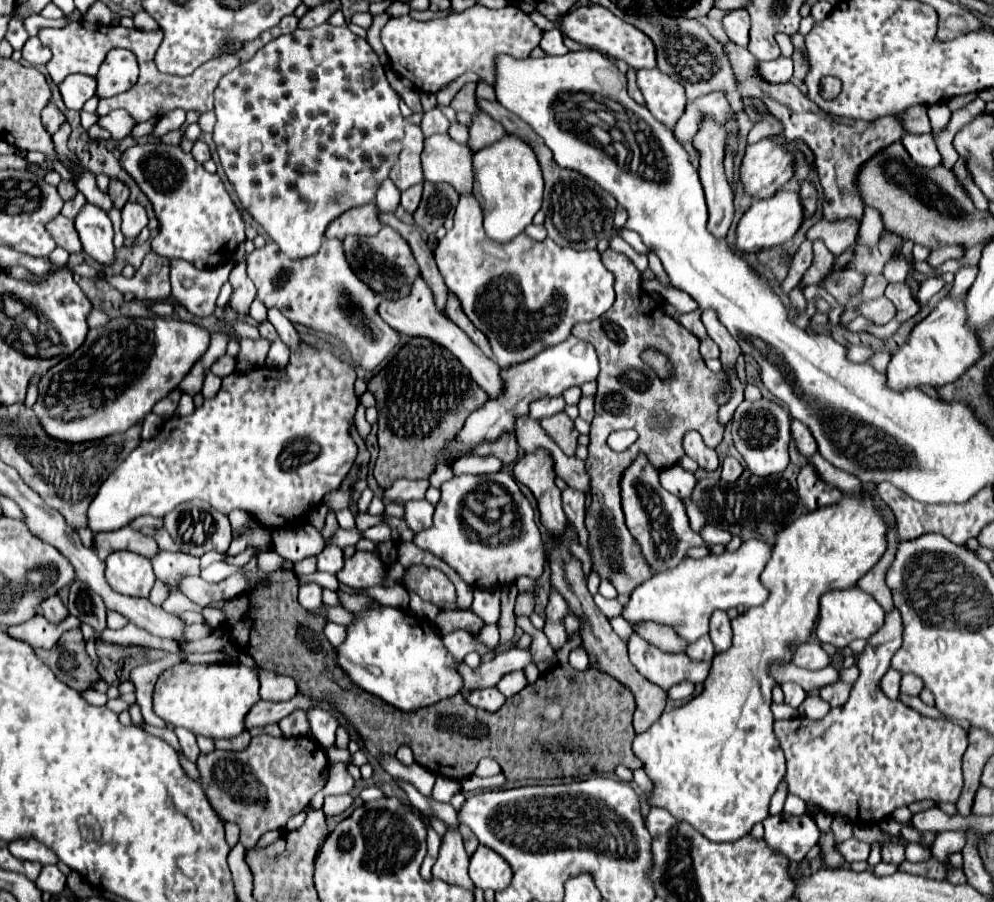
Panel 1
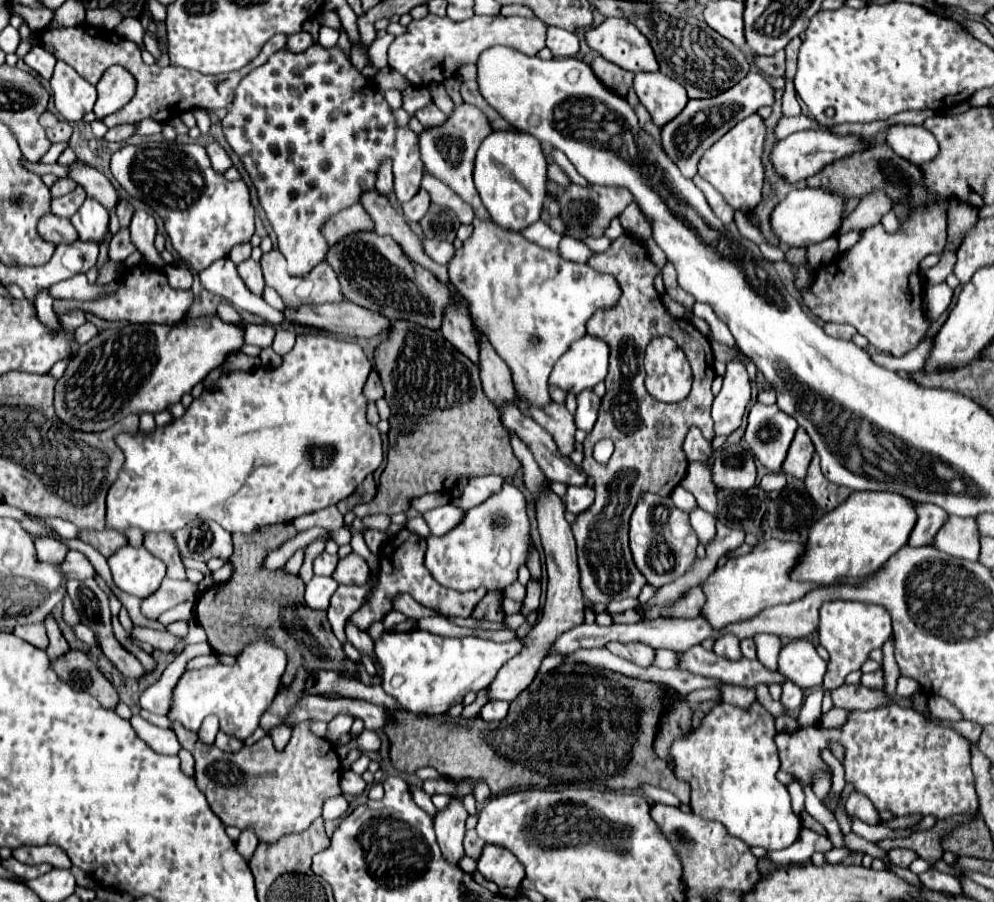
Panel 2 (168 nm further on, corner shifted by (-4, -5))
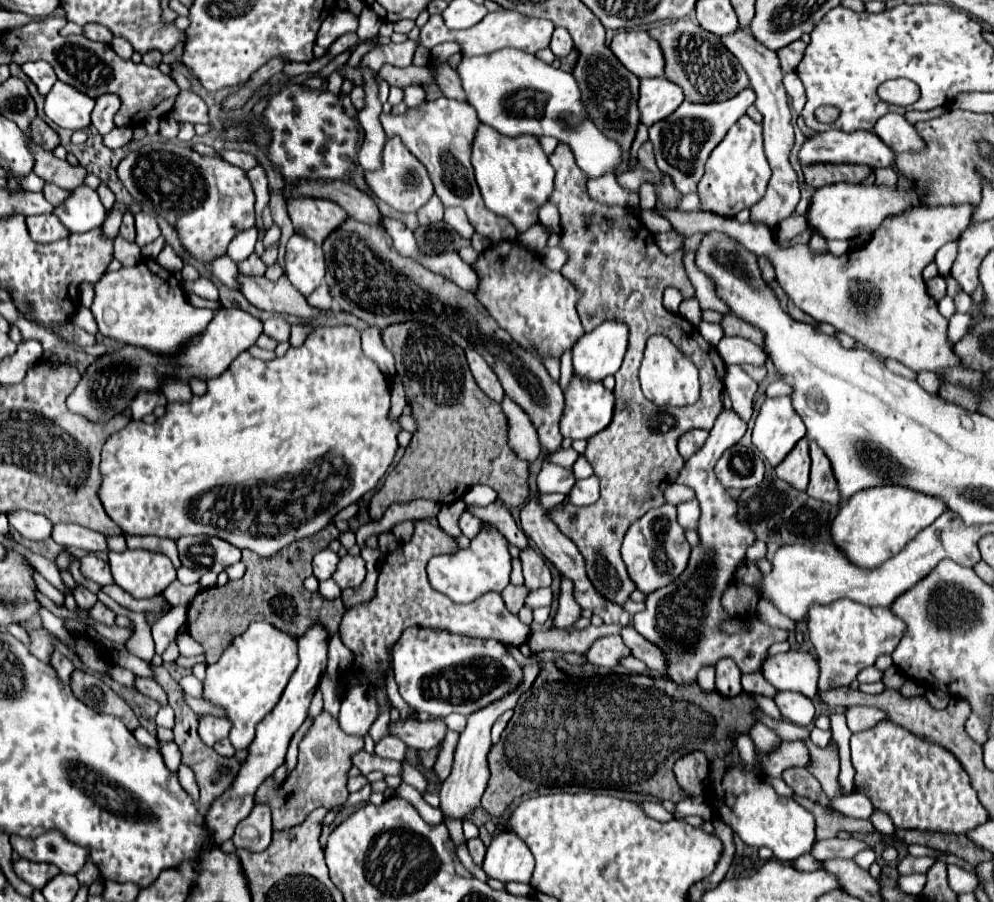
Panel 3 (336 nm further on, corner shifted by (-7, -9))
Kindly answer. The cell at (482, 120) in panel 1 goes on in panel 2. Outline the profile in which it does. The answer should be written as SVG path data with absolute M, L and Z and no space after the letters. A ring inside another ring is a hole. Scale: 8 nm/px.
M459 105L455 107L453 115L445 121L445 125L435 127L435 129L427 129L425 133L421 133L419 137L419 147L421 147L421 159L423 165L429 173L433 173L437 179L441 179L445 185L453 187L453 191L457 191L457 195L461 195L463 199L467 199L467 203L471 203L475 207L475 213L479 217L489 217L485 213L485 207L475 191L473 185L473 161L475 161L475 153L477 147L481 145L481 141L491 133L491 125L485 117L483 111L479 111L473 105Z

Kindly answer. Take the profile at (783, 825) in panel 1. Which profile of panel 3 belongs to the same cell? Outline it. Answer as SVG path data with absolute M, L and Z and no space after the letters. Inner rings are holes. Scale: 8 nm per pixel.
M848 837L848 839L826 839L826 841L818 841L816 847L812 849L812 857L818 861L826 861L826 859L854 859L856 853L870 849L870 845L866 841L860 841L856 837Z

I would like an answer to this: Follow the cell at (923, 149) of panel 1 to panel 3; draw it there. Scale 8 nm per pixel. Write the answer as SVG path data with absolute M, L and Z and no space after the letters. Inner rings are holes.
M888 113L880 117L874 125L874 133L896 153L924 149L924 141L916 133L916 129L898 113Z

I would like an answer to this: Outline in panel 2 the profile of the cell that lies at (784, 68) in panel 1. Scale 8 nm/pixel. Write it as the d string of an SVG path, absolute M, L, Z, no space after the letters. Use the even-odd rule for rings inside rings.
M749 71L747 77L743 77L735 87L729 91L723 91L721 95L715 95L713 99L691 99L687 107L661 129L661 141L665 147L665 153L677 163L681 173L691 179L697 173L697 163L705 149L709 149L715 141L719 141L733 125L737 125L741 119L749 117L763 105L775 103L775 87L771 81L757 71Z

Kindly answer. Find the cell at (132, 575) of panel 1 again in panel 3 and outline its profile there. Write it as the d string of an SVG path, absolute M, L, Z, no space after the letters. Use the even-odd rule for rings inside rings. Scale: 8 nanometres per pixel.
M126 549L122 553L110 551L110 567L112 567L114 581L136 599L148 599L160 595L176 579L176 569L172 561L164 553L154 553L146 549L134 549L134 551Z

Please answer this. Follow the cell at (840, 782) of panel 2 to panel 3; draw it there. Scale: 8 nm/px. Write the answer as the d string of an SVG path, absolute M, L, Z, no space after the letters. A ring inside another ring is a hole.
M812 729L812 743L814 745L818 745L818 747L826 747L828 743L830 743L830 739L832 739L832 731L828 729L828 731L820 731L820 729Z

